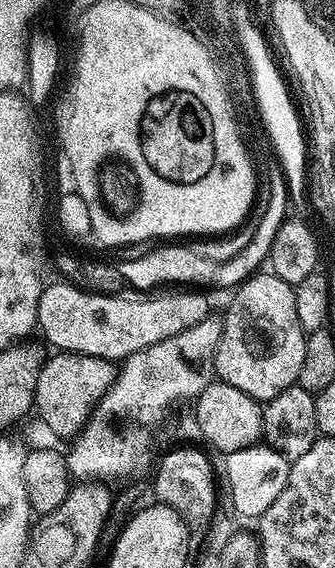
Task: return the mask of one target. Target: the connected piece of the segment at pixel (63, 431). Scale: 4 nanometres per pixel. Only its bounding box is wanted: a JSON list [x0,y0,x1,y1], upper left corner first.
[34,351,117,435]

